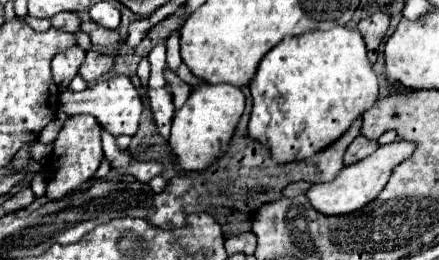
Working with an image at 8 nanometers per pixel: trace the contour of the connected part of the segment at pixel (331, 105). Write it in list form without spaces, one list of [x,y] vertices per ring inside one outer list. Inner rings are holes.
[[[334,25],[328,31],[306,31],[296,37],[284,37],[276,47],[272,47],[260,61],[252,81],[250,91],[254,99],[248,135],[270,147],[272,157],[278,163],[300,161],[312,153],[334,143],[356,117],[360,117],[378,99],[378,77],[366,55],[366,45],[358,29],[346,25]]]

